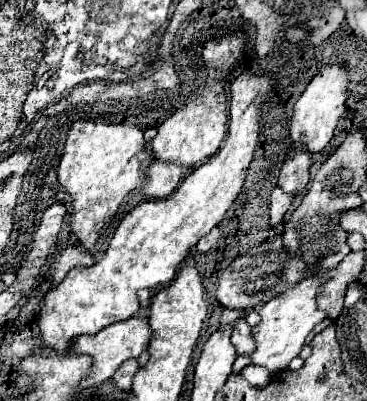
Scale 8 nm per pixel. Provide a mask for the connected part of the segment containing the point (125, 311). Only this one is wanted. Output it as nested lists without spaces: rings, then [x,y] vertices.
[[[251,72],[241,74],[231,82],[231,122],[229,122],[229,134],[225,140],[225,146],[209,158],[201,168],[191,172],[181,186],[163,200],[149,200],[141,202],[135,206],[119,224],[105,256],[93,264],[93,266],[75,266],[61,284],[51,288],[45,294],[45,300],[41,304],[41,314],[39,314],[39,330],[41,330],[41,340],[45,346],[57,350],[59,354],[65,354],[71,350],[71,344],[83,336],[83,334],[97,334],[109,324],[115,324],[119,320],[131,318],[139,310],[139,300],[137,300],[137,290],[141,288],[155,288],[171,282],[175,278],[175,272],[179,264],[185,260],[189,250],[199,242],[201,236],[207,236],[213,226],[217,226],[223,218],[225,212],[231,208],[235,202],[237,194],[241,192],[245,172],[251,164],[253,150],[257,146],[259,138],[259,122],[257,122],[257,108],[259,104],[267,98],[267,94],[273,90],[273,80],[267,76],[259,76],[253,80]]]

